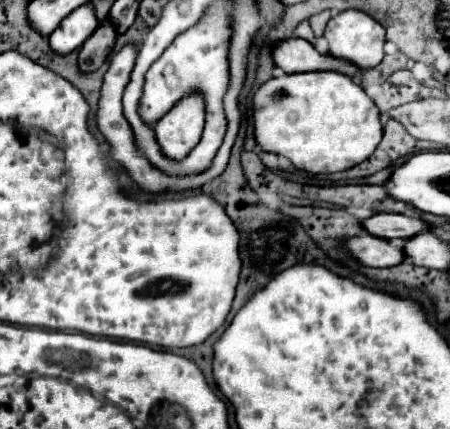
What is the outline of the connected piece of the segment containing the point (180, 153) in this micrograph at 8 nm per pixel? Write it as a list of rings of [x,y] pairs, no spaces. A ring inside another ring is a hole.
[[[190,94],[186,102],[180,102],[154,126],[154,134],[160,146],[160,152],[170,160],[182,160],[190,154],[190,150],[200,142],[204,128],[202,114],[202,96]]]

